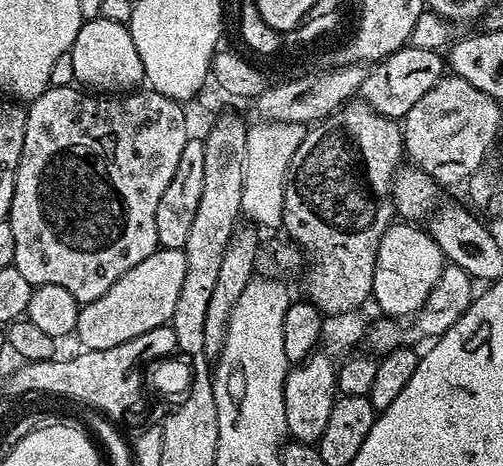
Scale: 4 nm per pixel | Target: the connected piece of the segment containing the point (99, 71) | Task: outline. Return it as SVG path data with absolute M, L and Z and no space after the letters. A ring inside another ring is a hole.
M101 17L93 18L87 18L83 22L80 33L76 33L76 41L68 52L72 57L75 80L94 93L130 93L141 88L146 74L140 53L136 53L136 45L132 45L129 26Z

